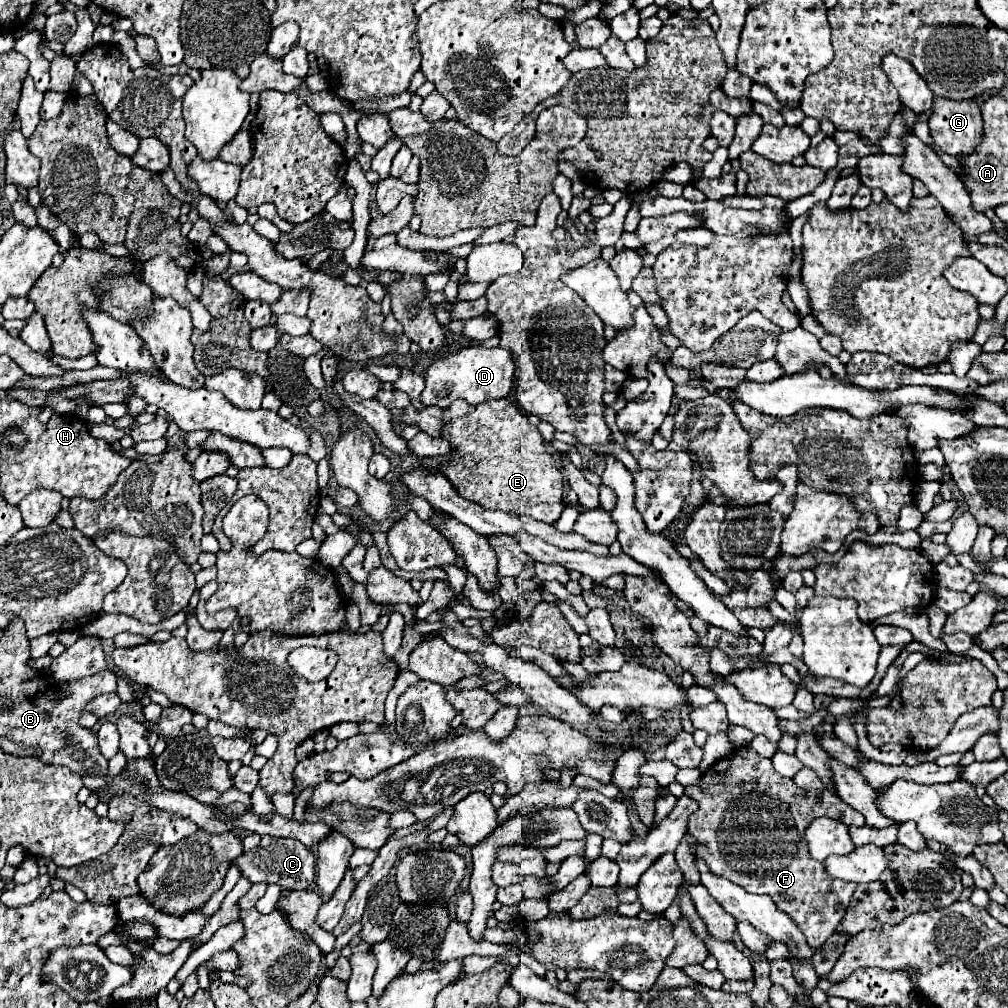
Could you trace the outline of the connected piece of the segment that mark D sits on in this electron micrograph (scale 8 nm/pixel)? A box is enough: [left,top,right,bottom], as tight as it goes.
[420,346,514,408]

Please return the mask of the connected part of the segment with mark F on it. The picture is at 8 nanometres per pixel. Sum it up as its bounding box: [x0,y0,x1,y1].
[686,746,866,950]

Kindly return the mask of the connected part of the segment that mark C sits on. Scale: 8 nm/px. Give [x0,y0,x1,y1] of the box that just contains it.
[230,836,316,890]

